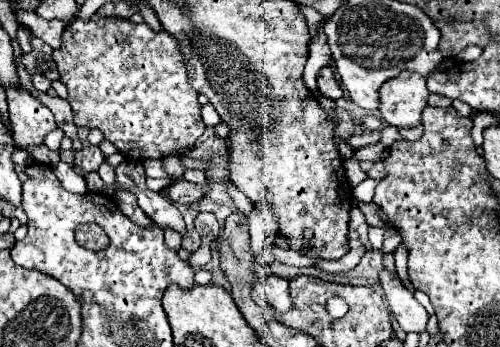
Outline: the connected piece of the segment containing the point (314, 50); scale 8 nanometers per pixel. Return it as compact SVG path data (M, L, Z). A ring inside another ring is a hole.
M321 32L319 34L319 40L311 44L311 52L309 52L309 60L305 64L305 72L303 72L303 82L305 86L311 90L311 92L317 92L317 84L315 84L315 78L317 78L317 72L327 66L331 60L331 52L325 44L325 34Z

